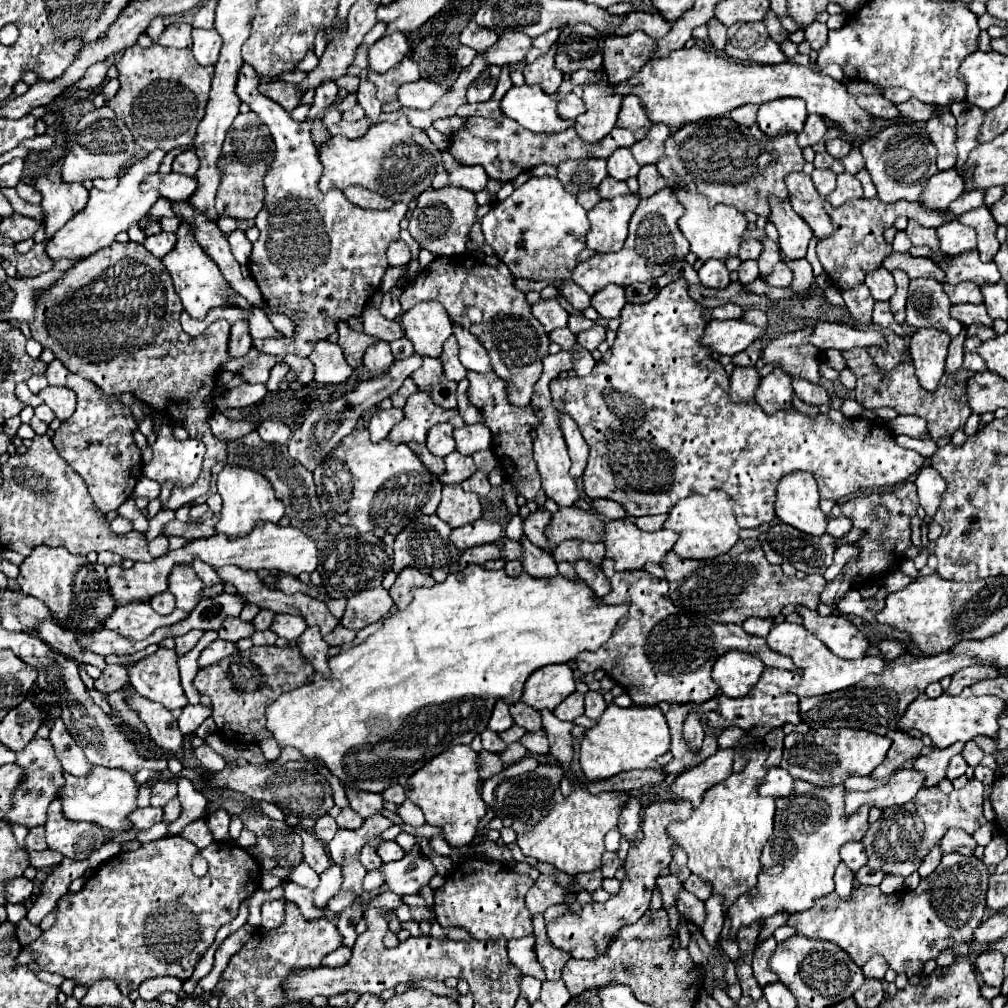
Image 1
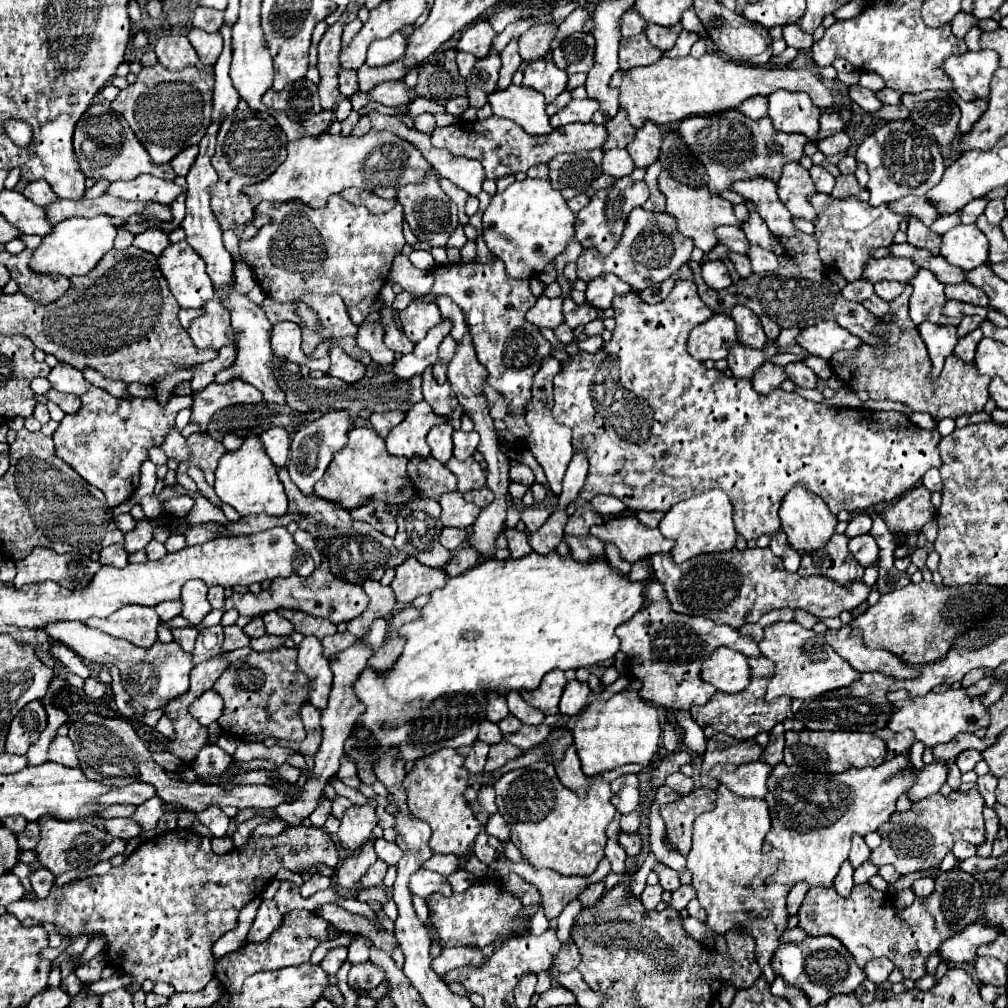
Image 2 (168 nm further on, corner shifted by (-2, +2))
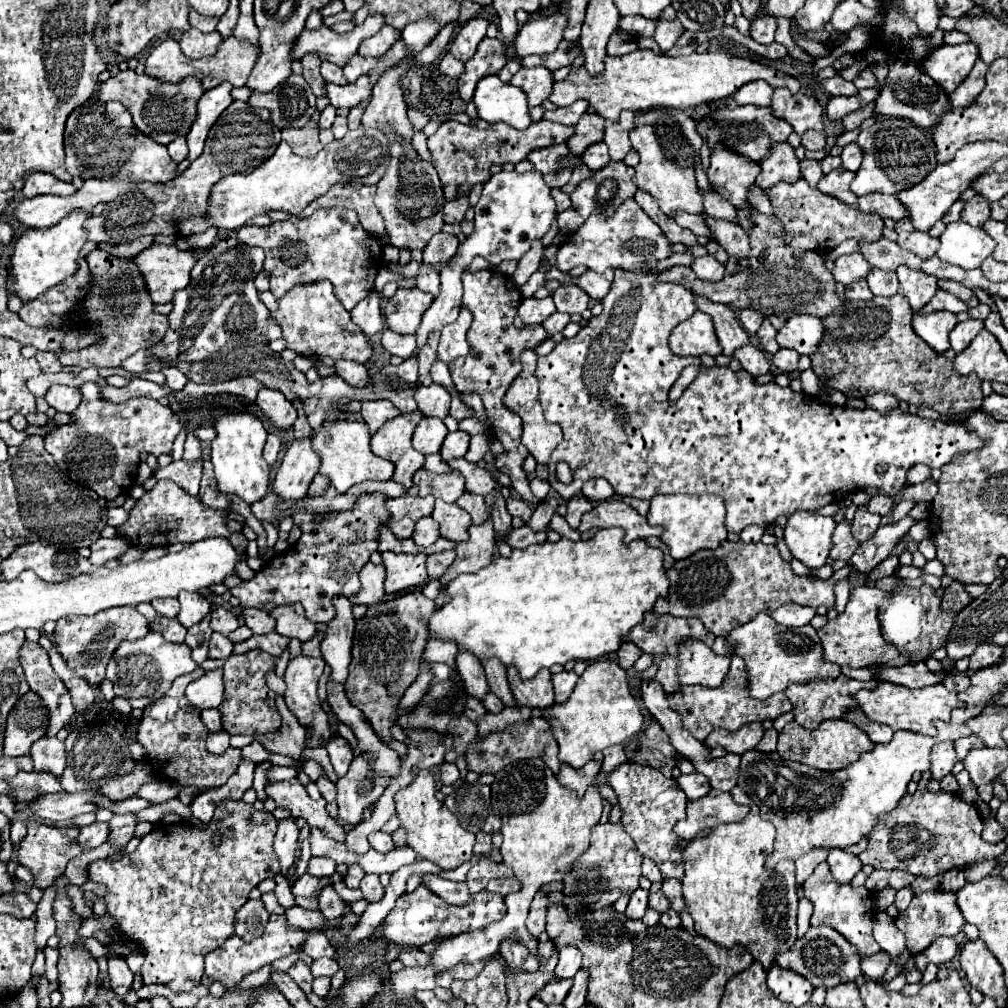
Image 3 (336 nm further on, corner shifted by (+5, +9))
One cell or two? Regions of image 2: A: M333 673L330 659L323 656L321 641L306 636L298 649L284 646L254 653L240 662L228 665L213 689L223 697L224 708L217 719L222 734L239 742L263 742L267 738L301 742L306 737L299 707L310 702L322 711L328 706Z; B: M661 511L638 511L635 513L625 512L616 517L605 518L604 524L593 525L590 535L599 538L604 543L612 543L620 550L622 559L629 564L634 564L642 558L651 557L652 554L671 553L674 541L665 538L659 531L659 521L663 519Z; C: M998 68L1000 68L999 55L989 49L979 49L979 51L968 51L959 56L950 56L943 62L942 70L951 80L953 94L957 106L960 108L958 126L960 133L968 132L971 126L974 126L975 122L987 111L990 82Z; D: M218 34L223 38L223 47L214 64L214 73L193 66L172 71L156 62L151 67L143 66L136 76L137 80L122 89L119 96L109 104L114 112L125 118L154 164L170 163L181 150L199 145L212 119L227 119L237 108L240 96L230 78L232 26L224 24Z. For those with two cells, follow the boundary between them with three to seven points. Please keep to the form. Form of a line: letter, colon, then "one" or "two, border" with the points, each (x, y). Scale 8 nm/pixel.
A: two, border (298, 649), (296, 665), (307, 679), (308, 700)
B: two, border (635, 513), (634, 515), (645, 525), (657, 527)
C: two, border (956, 98), (966, 100), (979, 97), (987, 98)
D: two, border (214, 73), (211, 97), (212, 118)

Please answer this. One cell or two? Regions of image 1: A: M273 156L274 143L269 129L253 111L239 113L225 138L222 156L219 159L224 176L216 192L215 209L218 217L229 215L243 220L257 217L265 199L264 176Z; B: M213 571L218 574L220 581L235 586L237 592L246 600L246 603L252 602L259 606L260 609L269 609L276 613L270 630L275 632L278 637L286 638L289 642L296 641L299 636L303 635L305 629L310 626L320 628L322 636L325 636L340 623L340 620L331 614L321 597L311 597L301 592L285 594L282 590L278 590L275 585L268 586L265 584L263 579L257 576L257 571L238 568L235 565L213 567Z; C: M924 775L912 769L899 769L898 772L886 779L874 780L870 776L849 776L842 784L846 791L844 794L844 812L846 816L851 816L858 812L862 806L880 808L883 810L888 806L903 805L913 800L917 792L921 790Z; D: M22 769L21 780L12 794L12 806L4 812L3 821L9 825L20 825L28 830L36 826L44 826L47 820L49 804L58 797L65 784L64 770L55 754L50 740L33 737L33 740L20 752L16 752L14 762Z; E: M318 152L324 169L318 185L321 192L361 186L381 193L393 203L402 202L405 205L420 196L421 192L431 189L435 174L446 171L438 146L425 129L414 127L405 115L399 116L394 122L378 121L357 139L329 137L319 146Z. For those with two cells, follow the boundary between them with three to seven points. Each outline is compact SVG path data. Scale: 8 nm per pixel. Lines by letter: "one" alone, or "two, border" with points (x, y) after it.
A: one
B: two, border (276, 614), (293, 613), (300, 615), (308, 626)
C: two, border (887, 780), (881, 785), (868, 790), (851, 789), (846, 791)
D: one
E: one

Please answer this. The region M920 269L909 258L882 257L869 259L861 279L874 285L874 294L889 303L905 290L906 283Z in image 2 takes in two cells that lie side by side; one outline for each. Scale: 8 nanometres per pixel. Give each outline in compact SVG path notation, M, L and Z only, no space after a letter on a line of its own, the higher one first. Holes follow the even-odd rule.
M889 255L878 260L869 259L863 267L861 279L872 285L883 281L906 284L919 270L909 258L895 258Z
M897 281L877 282L877 284L874 284L874 294L889 303L903 293L905 286L906 284Z

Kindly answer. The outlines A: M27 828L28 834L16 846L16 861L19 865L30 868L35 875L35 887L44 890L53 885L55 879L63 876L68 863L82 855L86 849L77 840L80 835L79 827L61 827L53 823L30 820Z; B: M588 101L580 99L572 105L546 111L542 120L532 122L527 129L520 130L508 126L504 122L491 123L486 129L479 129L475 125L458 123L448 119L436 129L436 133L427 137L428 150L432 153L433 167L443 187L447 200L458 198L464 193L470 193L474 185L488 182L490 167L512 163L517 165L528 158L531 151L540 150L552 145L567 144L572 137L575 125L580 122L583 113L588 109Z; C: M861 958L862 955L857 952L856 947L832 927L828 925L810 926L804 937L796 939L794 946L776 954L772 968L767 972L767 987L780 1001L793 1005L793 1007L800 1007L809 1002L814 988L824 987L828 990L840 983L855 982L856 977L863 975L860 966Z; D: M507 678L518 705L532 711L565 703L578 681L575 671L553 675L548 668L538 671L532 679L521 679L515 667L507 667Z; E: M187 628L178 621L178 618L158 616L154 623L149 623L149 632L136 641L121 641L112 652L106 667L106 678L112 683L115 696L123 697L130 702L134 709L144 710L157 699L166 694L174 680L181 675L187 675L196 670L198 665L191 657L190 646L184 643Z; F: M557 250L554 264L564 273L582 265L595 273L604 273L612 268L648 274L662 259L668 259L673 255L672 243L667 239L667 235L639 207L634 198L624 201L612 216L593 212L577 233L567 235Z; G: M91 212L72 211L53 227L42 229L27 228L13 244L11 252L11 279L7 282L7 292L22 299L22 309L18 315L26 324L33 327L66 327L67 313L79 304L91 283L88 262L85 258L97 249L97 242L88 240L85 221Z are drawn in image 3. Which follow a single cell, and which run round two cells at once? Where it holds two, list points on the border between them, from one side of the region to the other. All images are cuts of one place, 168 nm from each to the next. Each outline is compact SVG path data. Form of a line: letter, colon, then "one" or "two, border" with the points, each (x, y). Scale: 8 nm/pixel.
A: one
B: two, border (542, 120), (551, 120), (574, 126)
C: two, border (774, 964), (783, 969), (789, 969), (801, 974), (815, 987)
D: two, border (552, 674), (551, 682), (555, 703)
E: two, border (149, 631), (158, 632), (166, 640), (183, 643)
F: one
G: two, border (88, 240), (79, 252), (78, 268), (74, 273), (69, 274), (35, 298), (23, 302)

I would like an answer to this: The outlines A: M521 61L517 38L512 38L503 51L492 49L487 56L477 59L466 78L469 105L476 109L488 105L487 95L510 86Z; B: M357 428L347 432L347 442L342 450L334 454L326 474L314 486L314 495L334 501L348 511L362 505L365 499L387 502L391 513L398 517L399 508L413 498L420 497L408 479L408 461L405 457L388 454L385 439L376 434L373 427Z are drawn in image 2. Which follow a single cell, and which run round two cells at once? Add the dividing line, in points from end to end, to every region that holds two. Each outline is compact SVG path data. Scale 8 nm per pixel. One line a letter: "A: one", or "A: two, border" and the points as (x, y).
A: two, border (500, 51), (501, 64), (497, 81), (498, 88)
B: one

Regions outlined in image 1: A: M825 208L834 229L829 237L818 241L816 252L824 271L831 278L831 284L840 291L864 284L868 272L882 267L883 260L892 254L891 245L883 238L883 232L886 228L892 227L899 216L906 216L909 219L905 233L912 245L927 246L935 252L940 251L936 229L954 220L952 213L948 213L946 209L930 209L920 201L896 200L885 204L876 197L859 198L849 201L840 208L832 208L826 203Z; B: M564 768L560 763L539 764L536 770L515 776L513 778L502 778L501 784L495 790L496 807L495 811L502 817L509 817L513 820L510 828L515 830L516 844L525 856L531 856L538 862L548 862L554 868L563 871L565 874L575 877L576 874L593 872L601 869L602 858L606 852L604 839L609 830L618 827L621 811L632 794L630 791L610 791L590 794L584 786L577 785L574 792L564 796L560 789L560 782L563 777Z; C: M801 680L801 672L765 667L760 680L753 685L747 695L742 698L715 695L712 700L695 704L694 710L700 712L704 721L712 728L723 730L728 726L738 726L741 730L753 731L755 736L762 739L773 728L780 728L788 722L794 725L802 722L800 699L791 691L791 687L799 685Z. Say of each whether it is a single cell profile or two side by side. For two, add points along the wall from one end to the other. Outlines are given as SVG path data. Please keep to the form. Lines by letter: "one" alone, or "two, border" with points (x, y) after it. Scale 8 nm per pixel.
A: two, border (909, 219), (915, 219), (922, 225), (936, 228)
B: one
C: one

